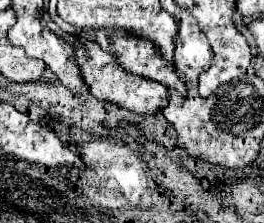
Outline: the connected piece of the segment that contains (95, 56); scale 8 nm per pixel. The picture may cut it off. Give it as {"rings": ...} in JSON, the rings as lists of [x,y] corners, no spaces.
{"rings":[[[48,22],[48,28],[52,32],[58,32],[64,40],[70,42],[70,46],[74,48],[74,54],[76,54],[76,62],[80,66],[80,74],[82,74],[82,80],[86,82],[86,86],[90,88],[90,92],[98,98],[98,100],[106,100],[106,102],[112,102],[120,108],[126,108],[130,112],[136,112],[136,114],[156,114],[158,110],[164,108],[164,98],[168,98],[168,90],[166,86],[158,84],[158,82],[152,82],[148,78],[142,78],[142,76],[134,76],[134,74],[128,74],[124,68],[120,68],[120,64],[116,62],[116,58],[104,50],[98,48],[98,44],[90,42],[90,40],[82,40],[78,36],[72,36],[72,34],[66,34],[64,30],[60,30],[54,22]]]}

